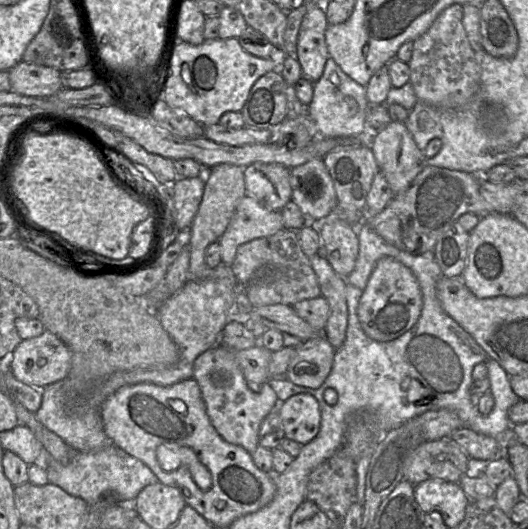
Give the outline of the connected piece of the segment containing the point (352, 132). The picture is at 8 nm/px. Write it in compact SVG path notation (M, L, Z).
M333 58L326 61L321 77L314 83L312 101L308 104L309 115L314 120L319 136L325 138L363 139L368 142L366 124L366 86L349 77Z

